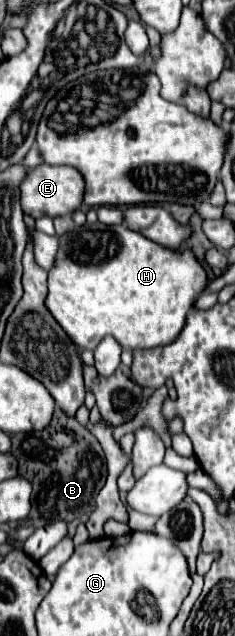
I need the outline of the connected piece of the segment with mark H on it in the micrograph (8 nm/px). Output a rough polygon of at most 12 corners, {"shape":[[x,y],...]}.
{"shape":[[124,224],[58,236],[46,306],[72,342],[174,342],[208,288]]}

